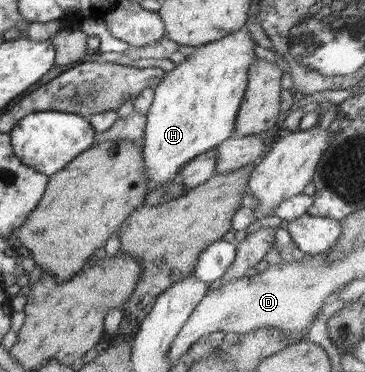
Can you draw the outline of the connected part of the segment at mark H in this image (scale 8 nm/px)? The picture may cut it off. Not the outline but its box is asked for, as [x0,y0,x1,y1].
[142,28,258,190]

